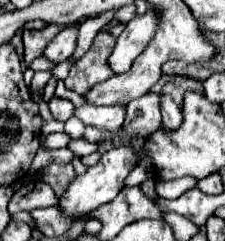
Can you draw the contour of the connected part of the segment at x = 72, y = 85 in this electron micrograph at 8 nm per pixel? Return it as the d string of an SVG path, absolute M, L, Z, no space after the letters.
M100 31L94 37L88 53L72 65L68 77L64 79L66 89L82 95L82 93L88 93L92 85L106 81L112 75L108 57L110 57L114 45L116 45L116 39L112 35L108 35L106 31Z

